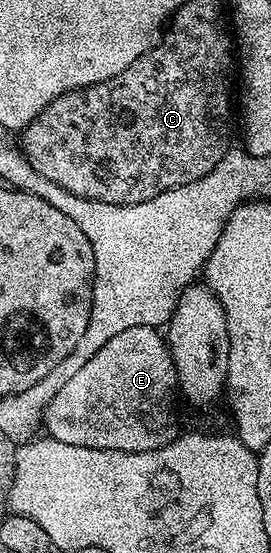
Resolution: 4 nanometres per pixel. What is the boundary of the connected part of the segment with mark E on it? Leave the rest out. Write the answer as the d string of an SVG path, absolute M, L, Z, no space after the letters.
M135 327L126 329L110 337L58 393L54 401L44 410L43 430L66 445L82 445L86 449L114 449L126 453L142 453L150 449L162 449L176 440L176 415L172 412L172 394L178 391L176 370L165 336L154 327Z

